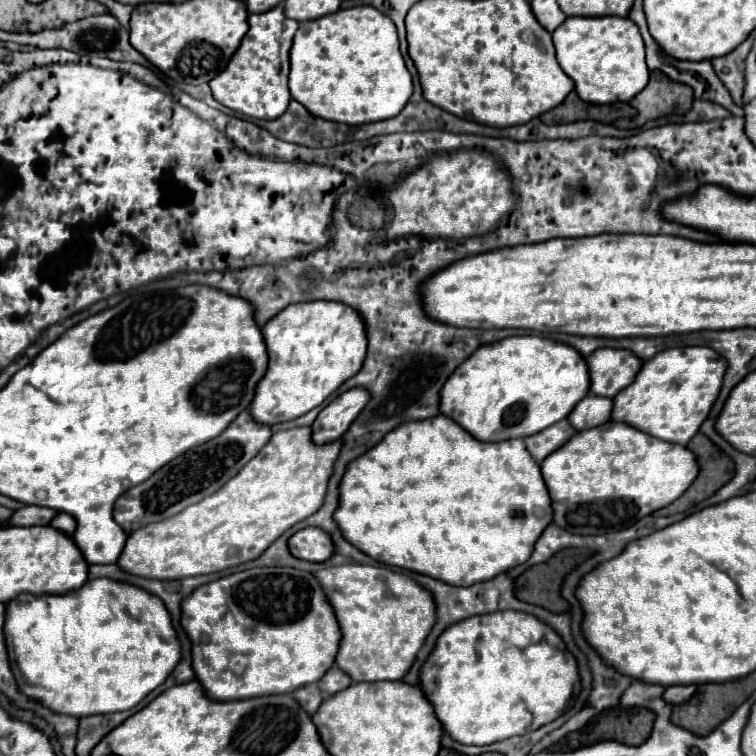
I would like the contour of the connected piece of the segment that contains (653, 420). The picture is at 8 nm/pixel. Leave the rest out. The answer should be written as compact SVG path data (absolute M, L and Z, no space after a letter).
M669 347L645 361L631 385L613 399L611 421L627 423L657 439L687 445L711 411L727 361L709 347Z

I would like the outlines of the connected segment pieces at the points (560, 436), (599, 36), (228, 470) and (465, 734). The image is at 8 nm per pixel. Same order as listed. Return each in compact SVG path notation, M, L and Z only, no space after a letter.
M567 419L543 429L541 433L535 433L535 435L529 435L525 437L525 447L527 451L531 453L531 457L541 463L549 453L553 453L555 449L559 449L569 437L575 435L575 429L569 425Z
M567 17L553 31L553 43L561 69L575 81L577 95L587 103L631 101L649 81L645 45L629 17Z
M247 411L239 413L237 419L219 437L203 443L201 447L189 449L187 453L163 465L147 481L125 491L119 497L119 501L115 501L115 521L129 535L135 529L139 529L139 525L143 527L173 517L175 513L181 513L181 509L199 503L201 499L221 489L231 477L235 477L235 473L239 473L247 465L247 461L251 461L261 451L261 447L271 439L271 435L273 433L269 425L255 423Z
M495 611L449 625L419 673L419 687L431 701L443 733L463 745L497 743L555 721L569 705L577 681L577 661L565 649L561 637L537 617L521 611Z

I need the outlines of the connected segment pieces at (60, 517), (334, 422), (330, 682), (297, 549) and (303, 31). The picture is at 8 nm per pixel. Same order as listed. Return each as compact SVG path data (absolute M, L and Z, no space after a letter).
M57 513L49 525L55 527L55 529L61 529L61 531L67 533L67 535L71 535L71 533L75 531L75 527L77 527L77 521L75 521L75 517L69 515L69 513Z
M349 389L335 397L325 409L321 409L315 423L311 425L313 443L327 445L333 439L341 439L367 401L369 393L365 389Z
M333 665L319 681L319 689L323 695L335 695L337 691L343 691L347 685L351 685L351 679L337 665Z
M305 527L289 539L289 553L297 559L323 563L333 555L333 543L323 529Z
M361 5L301 23L291 47L289 89L291 97L317 117L361 125L399 115L413 93L413 81L399 51L393 21Z

